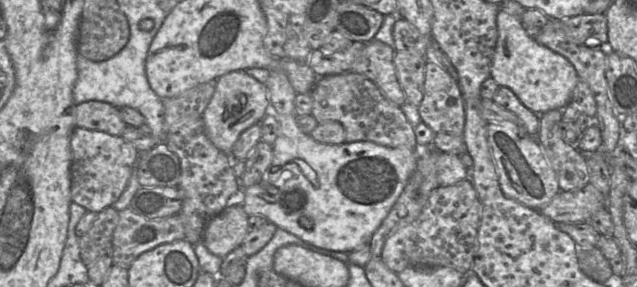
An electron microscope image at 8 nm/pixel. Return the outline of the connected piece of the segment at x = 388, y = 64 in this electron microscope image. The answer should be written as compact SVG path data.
M373 39L365 43L350 72L366 76L388 100L402 106L407 101L396 75L395 52L393 47Z

